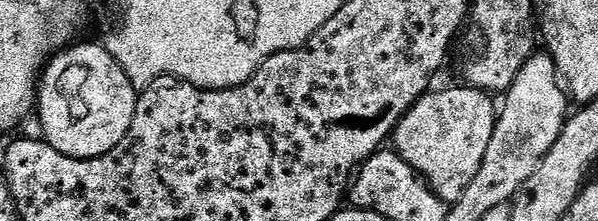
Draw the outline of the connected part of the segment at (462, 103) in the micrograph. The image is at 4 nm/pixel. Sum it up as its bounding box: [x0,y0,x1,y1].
[391,85,497,205]

